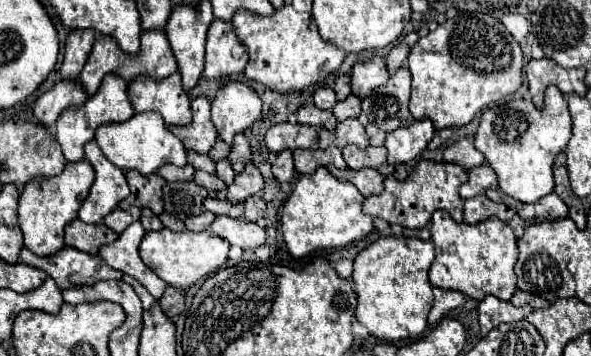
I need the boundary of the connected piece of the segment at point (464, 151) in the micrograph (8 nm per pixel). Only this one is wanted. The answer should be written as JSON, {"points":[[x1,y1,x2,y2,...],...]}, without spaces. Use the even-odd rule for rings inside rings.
{"points":[[462,138,462,140,458,140,456,144,452,144,444,150,444,162,458,164,464,170,470,170,474,166,484,164,484,154,474,148,472,138]]}

